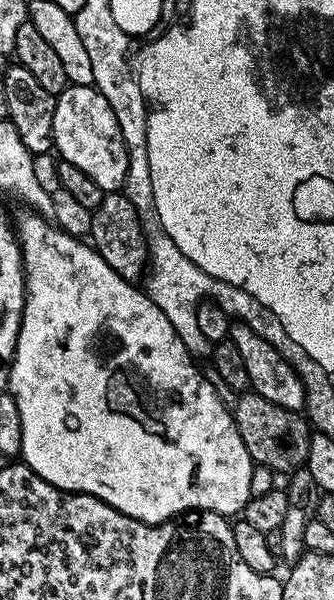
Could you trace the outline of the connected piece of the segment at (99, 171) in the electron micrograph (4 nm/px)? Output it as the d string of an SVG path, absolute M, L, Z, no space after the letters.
M68 85L55 100L53 113L54 150L58 158L69 165L77 165L101 185L106 192L122 192L129 173L127 146L121 133L121 125L99 88Z

